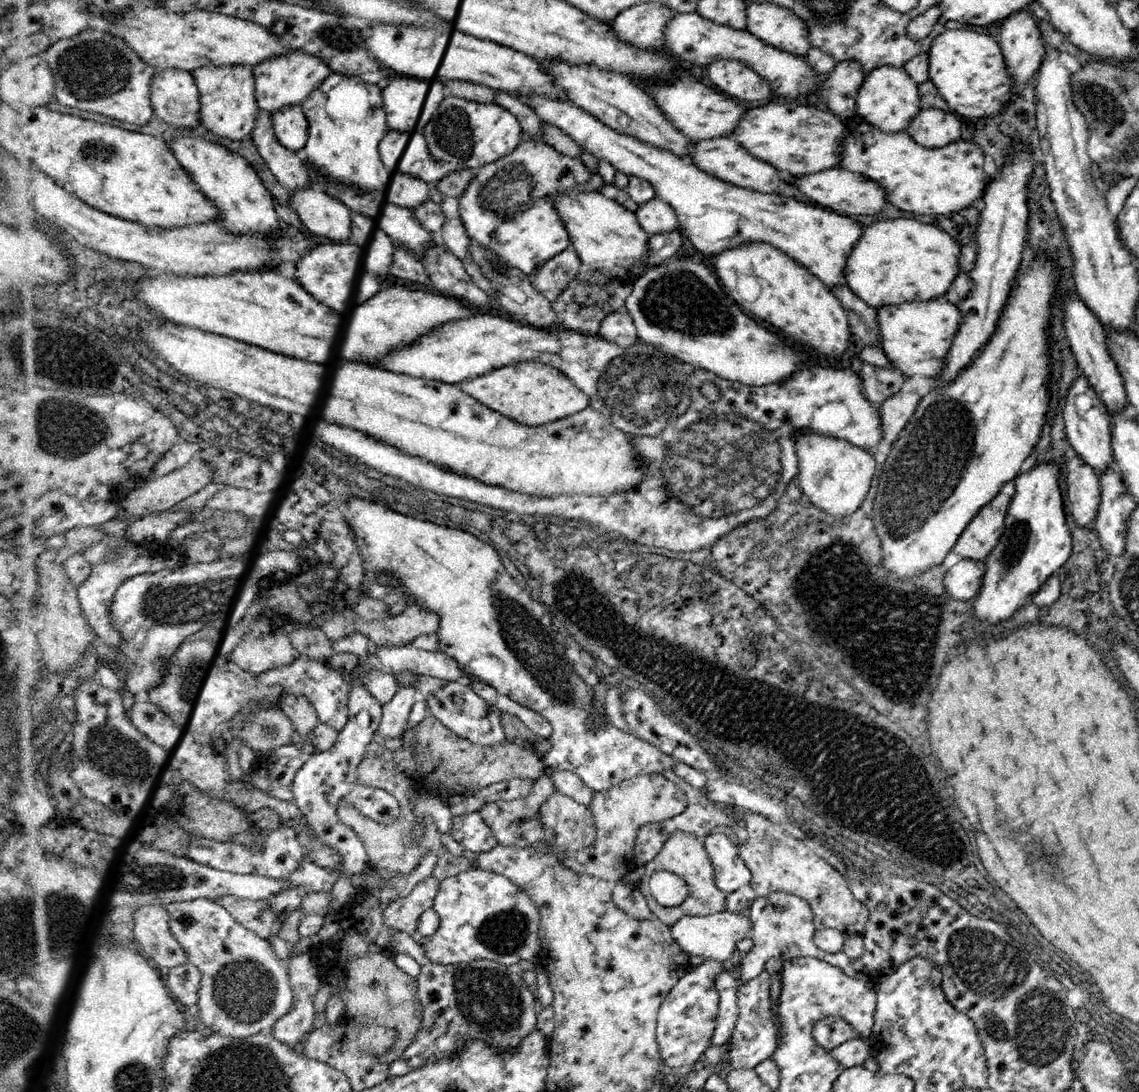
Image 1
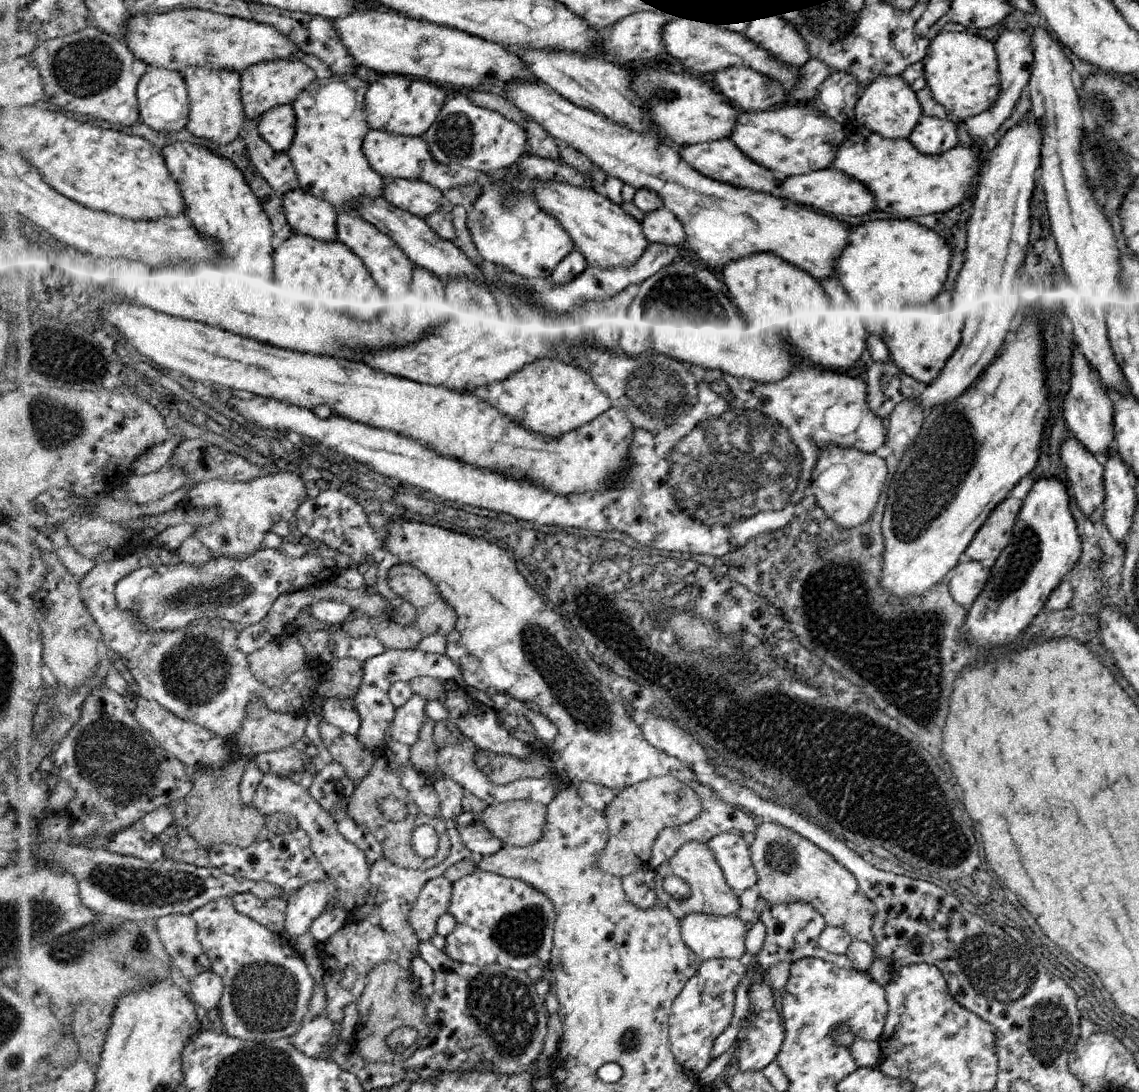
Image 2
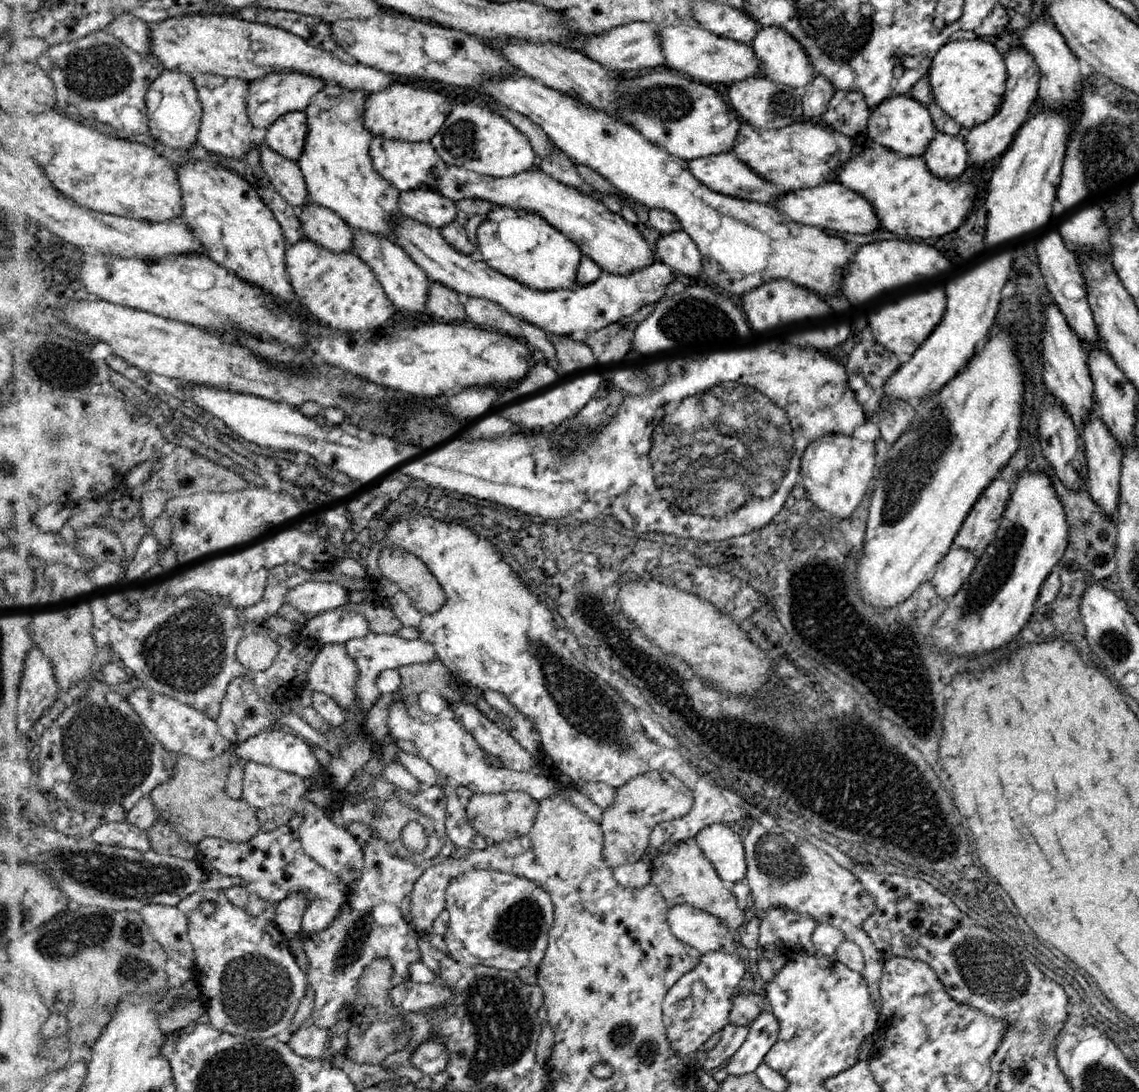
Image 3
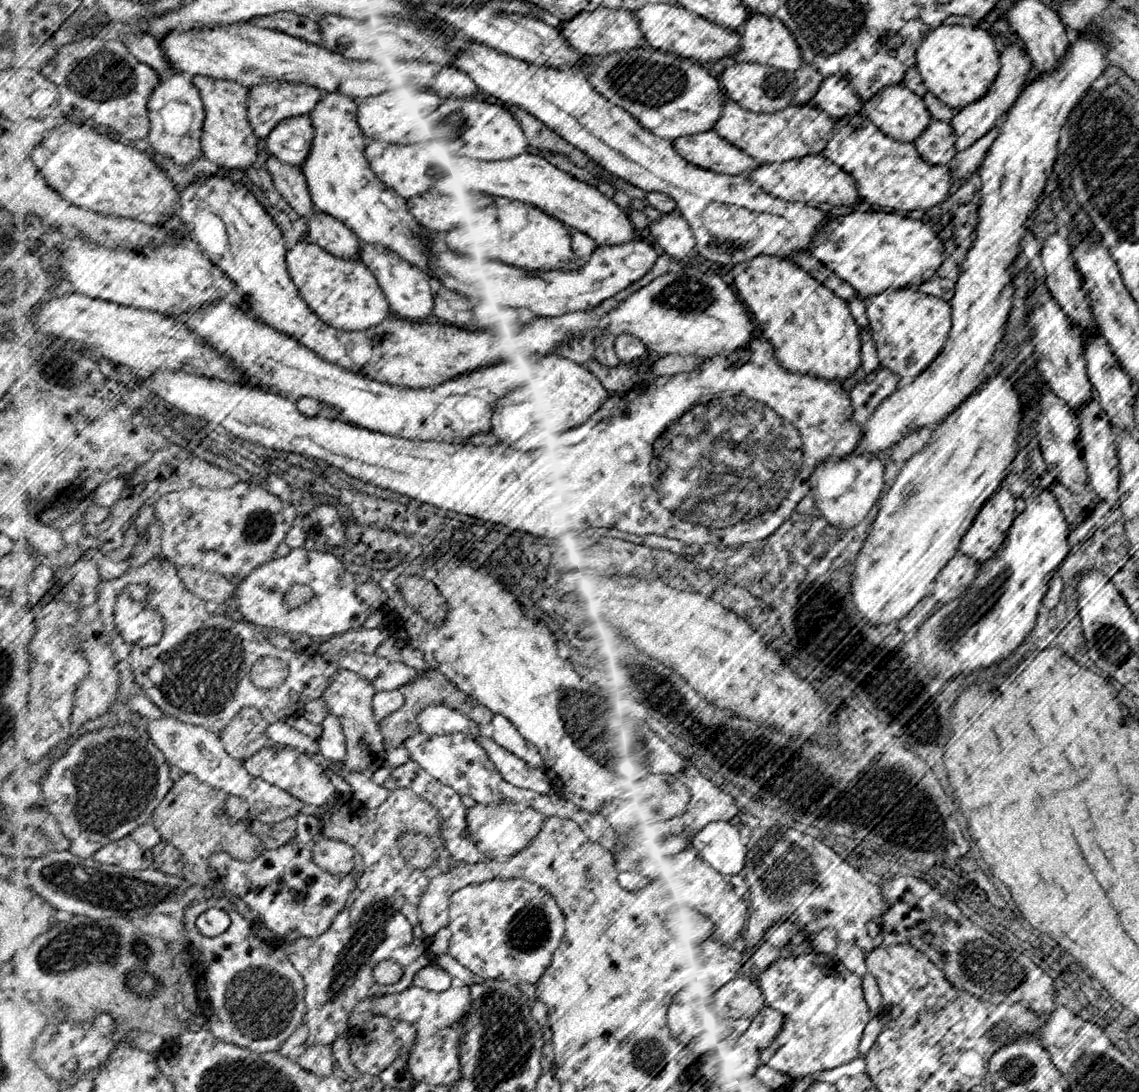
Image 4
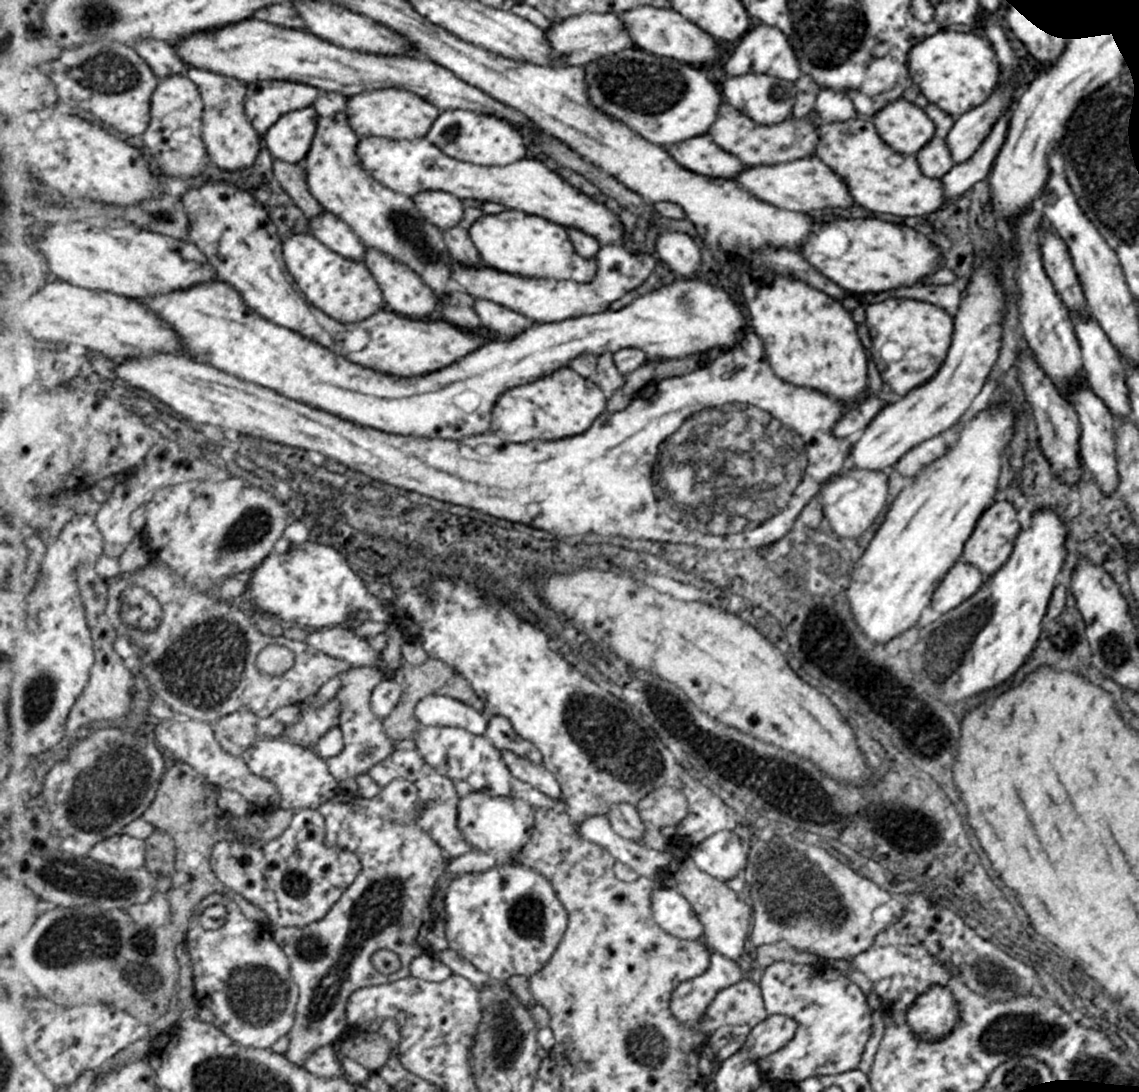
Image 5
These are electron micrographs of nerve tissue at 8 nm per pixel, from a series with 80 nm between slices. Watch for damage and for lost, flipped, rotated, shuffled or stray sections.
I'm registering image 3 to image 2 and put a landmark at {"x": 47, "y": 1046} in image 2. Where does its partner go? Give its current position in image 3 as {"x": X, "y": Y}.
{"x": 38, "y": 1040}

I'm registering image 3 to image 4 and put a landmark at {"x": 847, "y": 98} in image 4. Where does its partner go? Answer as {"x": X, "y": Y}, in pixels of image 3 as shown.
{"x": 854, "y": 118}

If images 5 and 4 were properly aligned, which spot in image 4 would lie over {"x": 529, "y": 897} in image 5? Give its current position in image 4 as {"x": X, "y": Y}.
{"x": 531, "y": 904}

